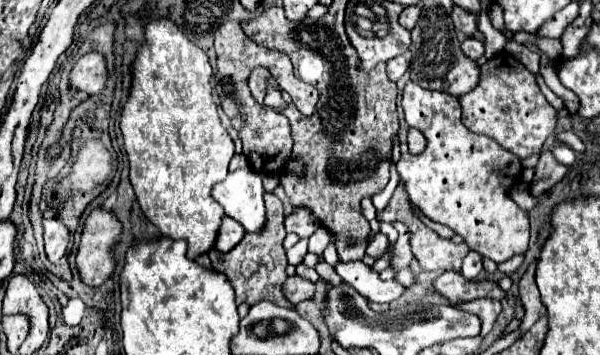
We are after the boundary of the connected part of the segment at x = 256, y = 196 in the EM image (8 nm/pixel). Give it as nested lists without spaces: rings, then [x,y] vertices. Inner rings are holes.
[[[252,167],[228,173],[222,183],[214,185],[212,195],[224,207],[226,215],[238,221],[246,233],[260,233],[266,227],[262,177]]]

